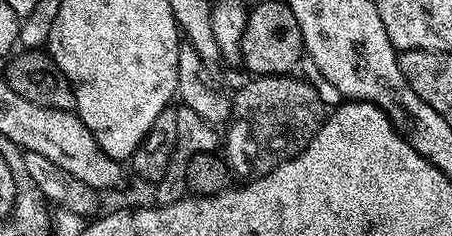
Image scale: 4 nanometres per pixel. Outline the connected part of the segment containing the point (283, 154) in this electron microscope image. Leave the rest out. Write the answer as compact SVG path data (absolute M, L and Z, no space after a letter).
M298 75L255 76L247 85L239 87L232 100L230 122L224 129L224 156L231 174L242 177L238 179L263 177L300 155L328 116L328 107L320 95L316 95L316 87Z

